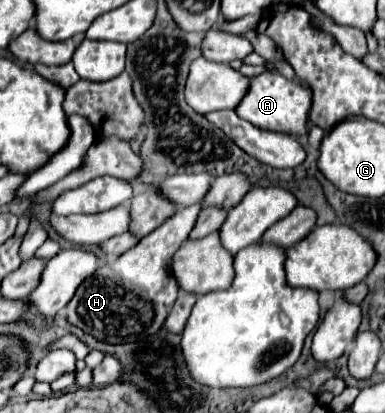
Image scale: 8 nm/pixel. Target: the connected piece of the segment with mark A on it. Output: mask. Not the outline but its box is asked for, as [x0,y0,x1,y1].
[237,72,313,138]

